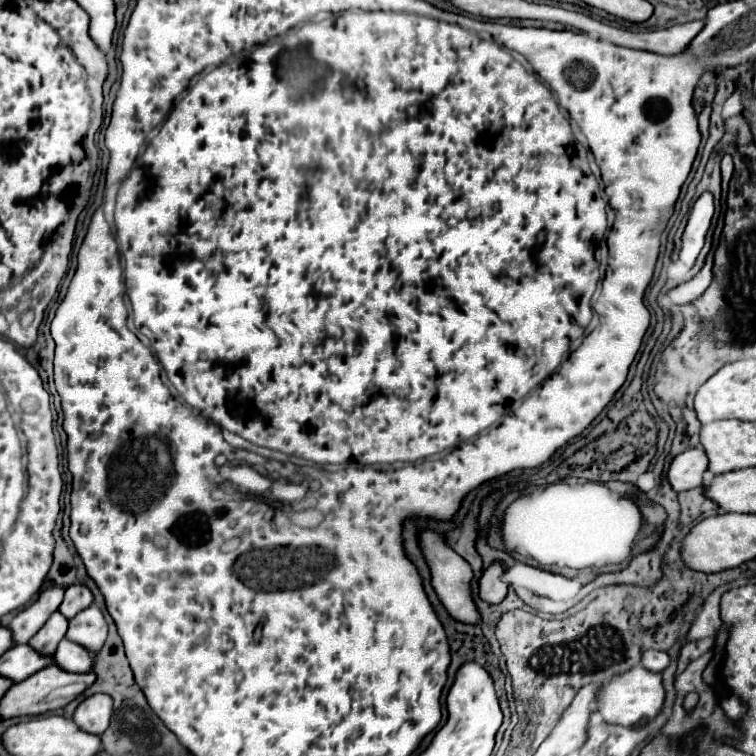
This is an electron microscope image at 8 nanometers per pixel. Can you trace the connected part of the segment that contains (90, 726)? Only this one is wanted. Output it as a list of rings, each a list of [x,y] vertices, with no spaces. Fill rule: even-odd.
[[[91,695],[85,701],[81,701],[73,713],[73,721],[79,729],[83,729],[85,733],[93,733],[93,735],[101,735],[111,719],[111,711],[113,711],[113,703],[111,697],[107,695]]]

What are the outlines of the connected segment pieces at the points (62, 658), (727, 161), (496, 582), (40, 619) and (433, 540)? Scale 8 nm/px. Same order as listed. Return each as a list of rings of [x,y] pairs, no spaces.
[[[63,639],[59,643],[53,659],[63,671],[69,673],[87,673],[93,665],[93,655],[69,639]]]
[[[725,153],[723,159],[721,159],[721,175],[723,175],[723,189],[727,191],[727,183],[731,179],[731,175],[733,175],[733,161],[731,161],[729,153]]]
[[[493,563],[485,573],[483,577],[479,579],[479,599],[489,603],[489,605],[497,605],[505,599],[507,595],[507,585],[501,581],[501,575],[503,575],[503,567],[499,563]]]
[[[51,587],[39,595],[39,599],[27,607],[25,611],[17,613],[15,619],[9,623],[11,635],[15,639],[15,645],[27,643],[43,625],[45,621],[57,611],[57,607],[63,601],[63,587]]]
[[[431,529],[419,531],[419,547],[431,571],[431,585],[441,603],[445,605],[445,609],[449,611],[449,615],[463,623],[479,623],[479,613],[471,597],[471,579],[473,579],[471,565],[461,555],[457,555],[449,545],[445,545],[445,539]]]

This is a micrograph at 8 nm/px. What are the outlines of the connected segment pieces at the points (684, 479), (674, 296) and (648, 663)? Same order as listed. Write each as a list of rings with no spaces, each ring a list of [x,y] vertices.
[[[701,447],[687,449],[679,453],[667,471],[667,479],[673,487],[673,491],[687,491],[693,487],[703,485],[703,473],[707,471],[707,455]]]
[[[713,253],[707,255],[705,265],[701,267],[701,271],[699,271],[693,279],[689,279],[689,281],[673,287],[673,289],[667,293],[667,297],[669,297],[675,305],[685,305],[685,303],[691,303],[693,299],[701,297],[703,291],[705,291],[705,289],[709,287],[709,283],[711,283],[711,267],[713,267]]]
[[[643,651],[643,659],[641,665],[649,671],[661,673],[667,665],[669,665],[669,655],[663,651]]]

